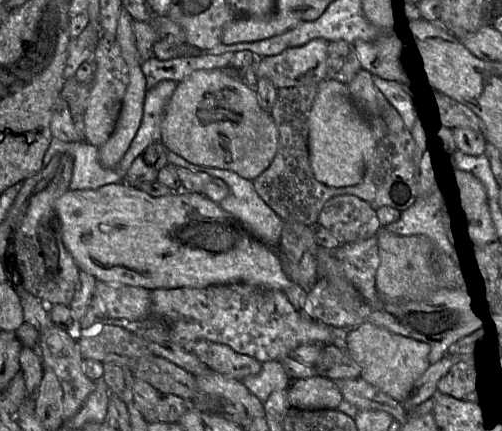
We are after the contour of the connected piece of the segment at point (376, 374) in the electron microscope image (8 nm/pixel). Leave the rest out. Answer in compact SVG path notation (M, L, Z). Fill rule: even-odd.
M361 323L343 332L343 347L361 367L361 377L399 402L409 396L416 380L429 368L427 343L394 334L371 323Z

